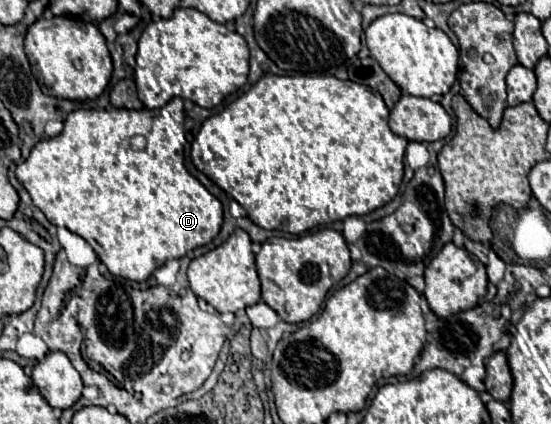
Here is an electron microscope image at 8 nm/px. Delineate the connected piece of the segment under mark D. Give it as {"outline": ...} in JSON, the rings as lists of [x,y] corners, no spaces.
{"outline":[[[172,99],[172,111],[168,107],[162,109],[142,109],[142,111],[134,111],[134,109],[76,109],[72,113],[68,113],[66,121],[64,121],[64,129],[60,135],[50,137],[50,139],[42,139],[38,141],[28,159],[24,163],[20,163],[16,167],[16,177],[18,181],[26,187],[26,191],[30,193],[34,205],[50,219],[50,223],[58,225],[58,227],[66,227],[70,231],[74,231],[76,235],[84,237],[92,249],[96,251],[98,259],[108,267],[108,271],[112,275],[130,279],[130,281],[146,281],[154,269],[158,269],[160,265],[164,265],[168,259],[180,259],[182,255],[186,255],[188,251],[206,245],[208,241],[212,241],[222,225],[222,203],[206,191],[206,187],[194,179],[186,167],[184,167],[184,105],[182,99]]]}

